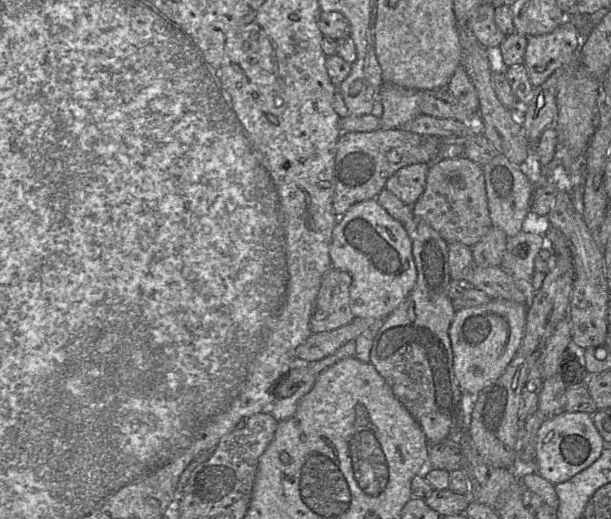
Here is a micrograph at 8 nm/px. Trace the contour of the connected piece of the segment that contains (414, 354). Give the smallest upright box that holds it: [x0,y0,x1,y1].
[369,215,463,445]

